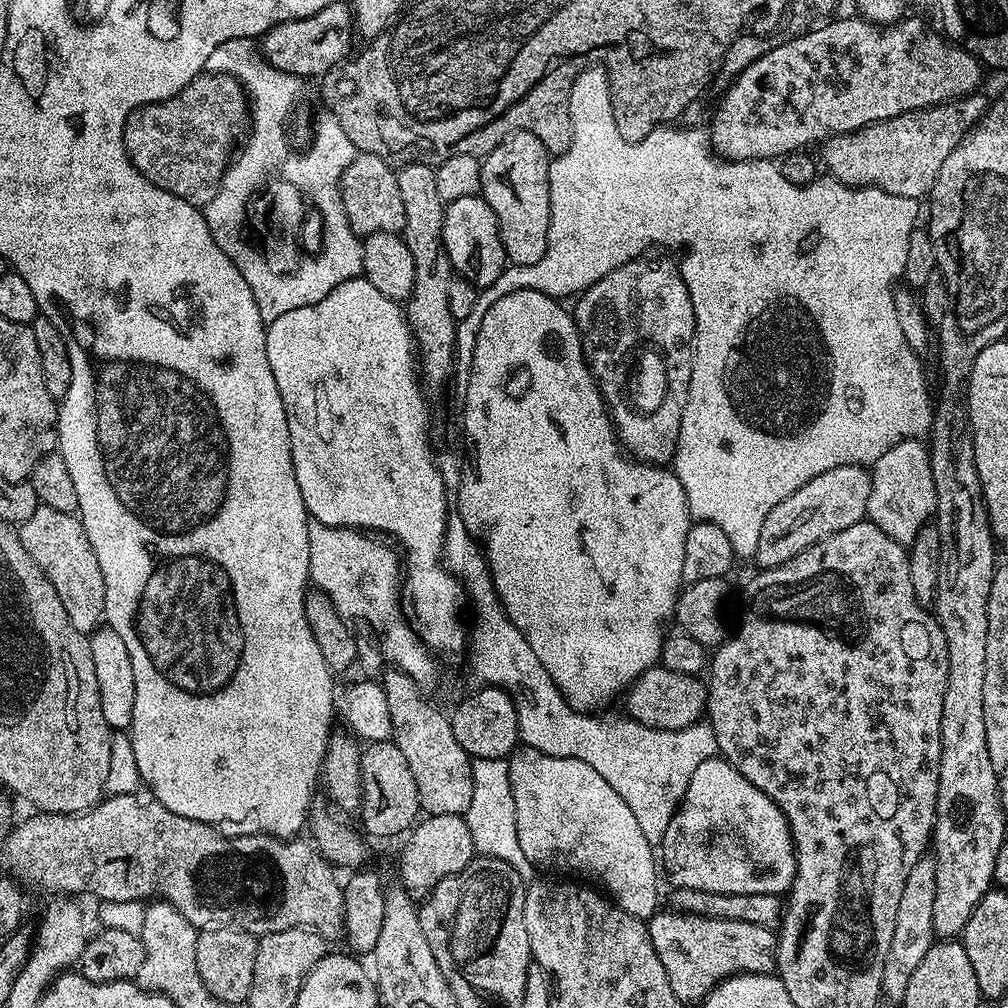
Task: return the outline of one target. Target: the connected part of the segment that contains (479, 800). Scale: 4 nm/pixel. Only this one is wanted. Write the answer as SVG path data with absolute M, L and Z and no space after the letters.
M473 759L472 777L474 778L474 795L470 797L466 819L477 853L493 860L506 862L511 868L518 870L520 876L531 877L534 865L530 862L530 858L526 858L526 853L522 851L522 846L518 843L514 790L510 790L510 770L507 759Z

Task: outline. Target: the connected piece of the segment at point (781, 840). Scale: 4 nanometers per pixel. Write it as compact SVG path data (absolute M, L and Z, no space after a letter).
M713 758L702 762L702 766L698 766L698 770L694 770L694 778L690 778L690 786L686 790L679 808L670 818L670 826L666 826L666 834L658 846L658 852L662 857L663 871L665 868L672 875L673 885L676 888L706 890L710 894L770 894L771 896L780 896L787 893L788 889L792 887L796 873L796 847L792 845L792 832L788 828L788 819L770 797L762 794L762 790L758 790L758 786L746 782L746 778L742 778L740 771L729 760L723 758Z

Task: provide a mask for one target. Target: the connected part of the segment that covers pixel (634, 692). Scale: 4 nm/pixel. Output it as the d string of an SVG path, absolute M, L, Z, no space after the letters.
M662 666L645 670L623 693L627 719L654 730L682 730L697 723L708 707L708 689L700 676L677 674Z

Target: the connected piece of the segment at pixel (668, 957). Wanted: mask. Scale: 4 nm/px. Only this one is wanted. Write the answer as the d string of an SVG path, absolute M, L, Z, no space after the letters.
M675 910L667 911L657 911L656 915L647 921L648 933L650 942L654 942L654 950L658 950L658 959L666 969L666 978L670 978L670 986L674 989L674 994L678 994L684 1005L699 1005L730 976L749 972L768 974L775 969L777 937L773 929L754 926L750 922L730 922L709 916L690 916L686 912Z

